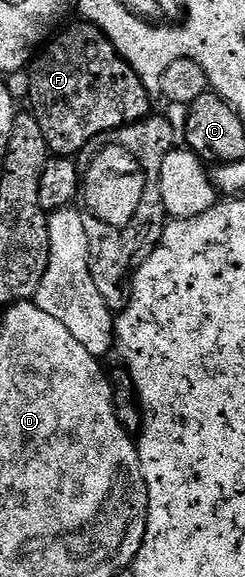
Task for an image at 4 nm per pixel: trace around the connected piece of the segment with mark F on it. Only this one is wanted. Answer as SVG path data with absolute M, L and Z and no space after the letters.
M77 23L71 28L63 27L28 68L29 107L36 122L40 122L40 130L44 130L46 144L53 155L71 158L77 157L81 148L89 149L106 133L145 120L152 112L147 81L132 70L96 25Z

